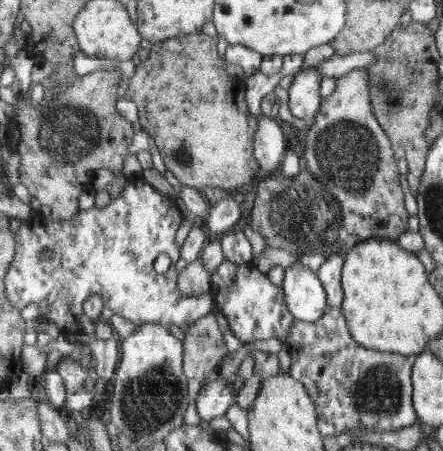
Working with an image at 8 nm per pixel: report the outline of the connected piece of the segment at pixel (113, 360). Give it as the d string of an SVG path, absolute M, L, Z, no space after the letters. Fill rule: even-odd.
M83 332L77 335L77 340L87 346L95 361L96 374L109 381L110 377L115 377L122 359L121 342L118 338L109 339L91 338Z

